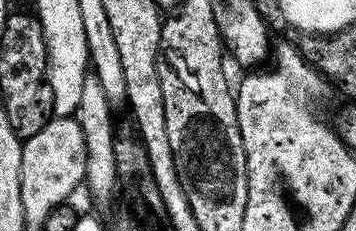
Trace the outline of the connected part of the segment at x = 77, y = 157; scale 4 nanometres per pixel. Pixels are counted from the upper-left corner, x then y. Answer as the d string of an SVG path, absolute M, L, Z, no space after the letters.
M52 117L38 129L38 133L27 136L22 143L22 161L20 162L20 208L31 212L36 202L40 205L47 201L49 208L59 208L64 198L84 179L84 170L88 167L89 148L85 144L84 133L74 117Z

